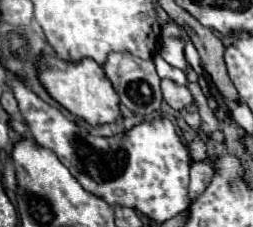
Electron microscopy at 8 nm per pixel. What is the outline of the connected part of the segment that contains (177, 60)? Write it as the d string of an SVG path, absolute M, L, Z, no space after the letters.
M164 38L160 44L158 54L172 66L186 70L186 58L184 58L184 40L182 38Z

